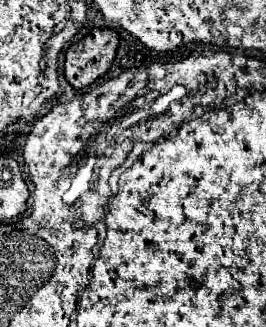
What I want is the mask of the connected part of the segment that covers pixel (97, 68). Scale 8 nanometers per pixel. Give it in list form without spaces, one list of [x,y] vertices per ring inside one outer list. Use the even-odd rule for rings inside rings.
[[[92,29],[82,41],[66,49],[66,81],[74,89],[84,89],[102,77],[118,49],[118,33],[114,29]]]

